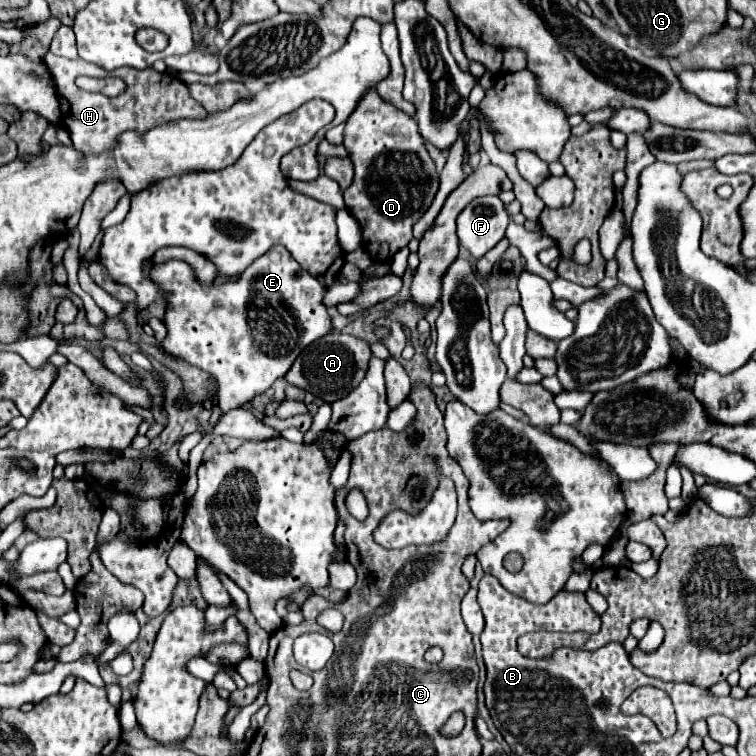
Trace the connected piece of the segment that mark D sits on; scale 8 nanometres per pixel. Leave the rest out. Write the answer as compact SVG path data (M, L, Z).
M376 88L372 92L364 92L364 100L356 106L356 112L346 120L344 130L344 146L348 150L348 158L354 164L354 180L344 190L344 202L348 212L358 220L362 230L362 246L372 258L372 262L386 264L398 250L406 248L412 240L412 226L420 220L420 216L432 204L438 192L438 172L436 166L424 146L424 138L418 132L418 124L406 112L392 108L386 100L380 100Z

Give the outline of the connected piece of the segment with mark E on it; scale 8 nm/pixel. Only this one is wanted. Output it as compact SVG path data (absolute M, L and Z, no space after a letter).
M284 246L270 248L254 264L250 264L238 276L238 280L224 284L200 284L192 272L192 266L184 264L182 260L156 264L156 268L152 268L152 278L156 284L164 284L164 288L168 288L168 292L164 292L164 324L168 328L168 336L162 342L162 348L218 380L218 406L223 414L234 408L242 408L248 400L266 392L290 370L298 354L308 344L332 332L332 318L322 302L326 288L312 274L300 268Z

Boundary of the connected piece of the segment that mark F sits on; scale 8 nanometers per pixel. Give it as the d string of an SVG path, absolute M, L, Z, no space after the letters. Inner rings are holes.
M498 196L474 198L456 220L460 244L478 260L504 238L508 222L510 216Z

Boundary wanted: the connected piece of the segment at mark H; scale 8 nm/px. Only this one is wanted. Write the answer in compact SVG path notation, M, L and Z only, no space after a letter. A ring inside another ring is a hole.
M46 54L44 64L54 74L56 84L56 96L60 100L60 112L62 112L62 124L68 128L70 138L74 142L74 148L84 154L96 154L104 152L104 148L112 148L110 144L116 142L116 136L120 132L126 132L128 128L136 128L136 132L144 132L144 128L154 128L156 124L168 124L168 120L182 120L192 118L198 120L200 116L208 116L204 106L196 104L192 100L192 94L188 92L188 86L180 82L178 76L164 72L158 74L154 68L148 70L134 70L134 68L118 68L112 72L102 70L96 64L88 64L80 58L68 60L54 54ZM78 76L92 76L92 78L106 78L106 76L118 76L126 82L126 92L108 98L102 94L92 94L86 90L80 90L76 86Z

